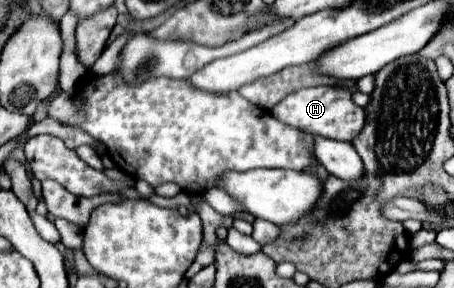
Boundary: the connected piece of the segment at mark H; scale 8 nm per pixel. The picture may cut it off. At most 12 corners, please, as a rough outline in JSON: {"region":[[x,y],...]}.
{"region":[[338,86],[292,92],[270,110],[302,132],[352,142],[364,108]]}

